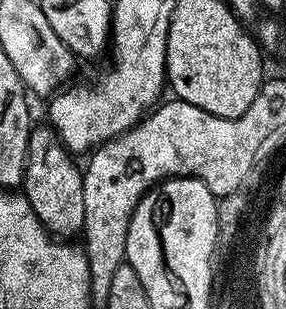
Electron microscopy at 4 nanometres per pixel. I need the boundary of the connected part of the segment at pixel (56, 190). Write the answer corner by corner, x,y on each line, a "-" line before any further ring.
34,125
30,129
23,193
50,235
61,240
76,239
83,228
83,170
73,162
74,155
61,143
52,126

